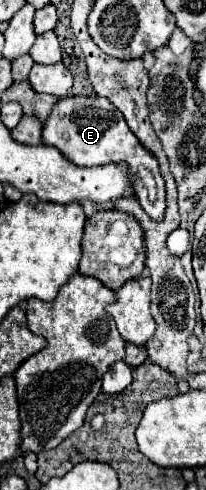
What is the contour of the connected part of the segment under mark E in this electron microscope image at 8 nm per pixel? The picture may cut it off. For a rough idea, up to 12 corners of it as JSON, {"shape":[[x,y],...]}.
{"shape":[[61,98],[43,142],[77,166],[127,162],[137,200],[163,220],[157,160],[103,98]]}

